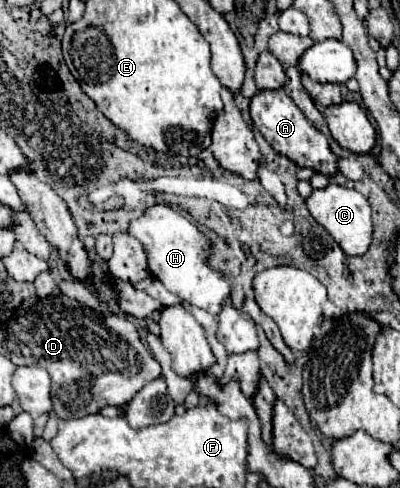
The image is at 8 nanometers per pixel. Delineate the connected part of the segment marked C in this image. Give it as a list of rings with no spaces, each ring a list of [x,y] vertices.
[[[328,183],[324,189],[312,189],[310,197],[306,199],[306,207],[310,215],[338,241],[338,245],[344,249],[346,255],[364,255],[368,251],[368,245],[372,241],[372,211],[368,201],[354,189],[340,187],[334,183]]]

